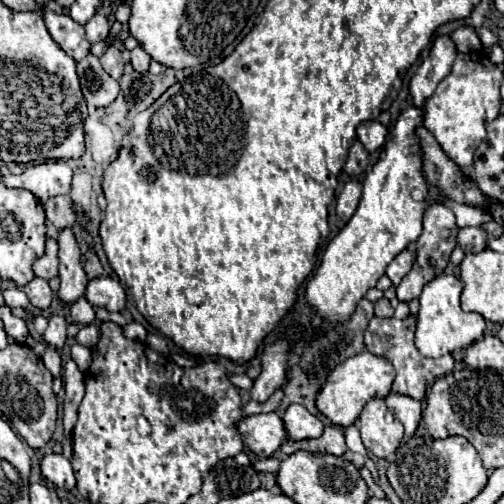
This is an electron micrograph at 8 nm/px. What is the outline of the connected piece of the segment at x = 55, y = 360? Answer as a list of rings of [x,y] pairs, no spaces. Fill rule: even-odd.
[[[52,346],[46,348],[46,354],[42,356],[42,360],[44,360],[44,366],[52,372],[52,376],[60,378],[60,374],[62,374],[62,362],[60,362],[60,354]]]

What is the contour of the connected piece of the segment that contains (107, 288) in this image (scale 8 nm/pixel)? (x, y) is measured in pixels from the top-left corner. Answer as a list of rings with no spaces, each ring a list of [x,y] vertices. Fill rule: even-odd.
[[[98,276],[92,278],[86,286],[86,300],[92,306],[98,308],[106,308],[110,312],[120,312],[126,304],[126,294],[124,288],[120,286],[118,280],[110,278],[110,276]]]

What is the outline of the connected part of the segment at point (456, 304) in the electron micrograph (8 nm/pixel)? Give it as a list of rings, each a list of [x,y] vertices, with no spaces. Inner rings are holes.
[[[442,274],[428,282],[420,294],[420,312],[416,324],[416,348],[422,356],[438,358],[444,354],[452,354],[454,350],[468,348],[468,344],[482,338],[486,330],[486,320],[480,314],[466,314],[460,308],[462,280],[452,274]]]

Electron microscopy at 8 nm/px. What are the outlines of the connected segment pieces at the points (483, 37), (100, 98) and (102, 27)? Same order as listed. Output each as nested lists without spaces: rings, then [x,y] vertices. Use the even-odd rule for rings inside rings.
[[[478,26],[478,28],[474,28],[474,32],[478,34],[478,38],[482,43],[484,48],[490,48],[490,46],[494,46],[496,42],[498,42],[498,38],[488,28],[484,28],[484,26]]]
[[[92,52],[78,62],[78,78],[80,78],[82,94],[90,106],[96,108],[108,106],[116,100],[120,92],[118,82],[108,72],[104,72],[98,56],[94,56]]]
[[[96,14],[96,16],[92,16],[92,20],[88,20],[84,24],[84,30],[86,30],[86,38],[90,42],[100,42],[100,40],[108,38],[110,24],[108,24],[108,20],[106,20],[104,14]]]

